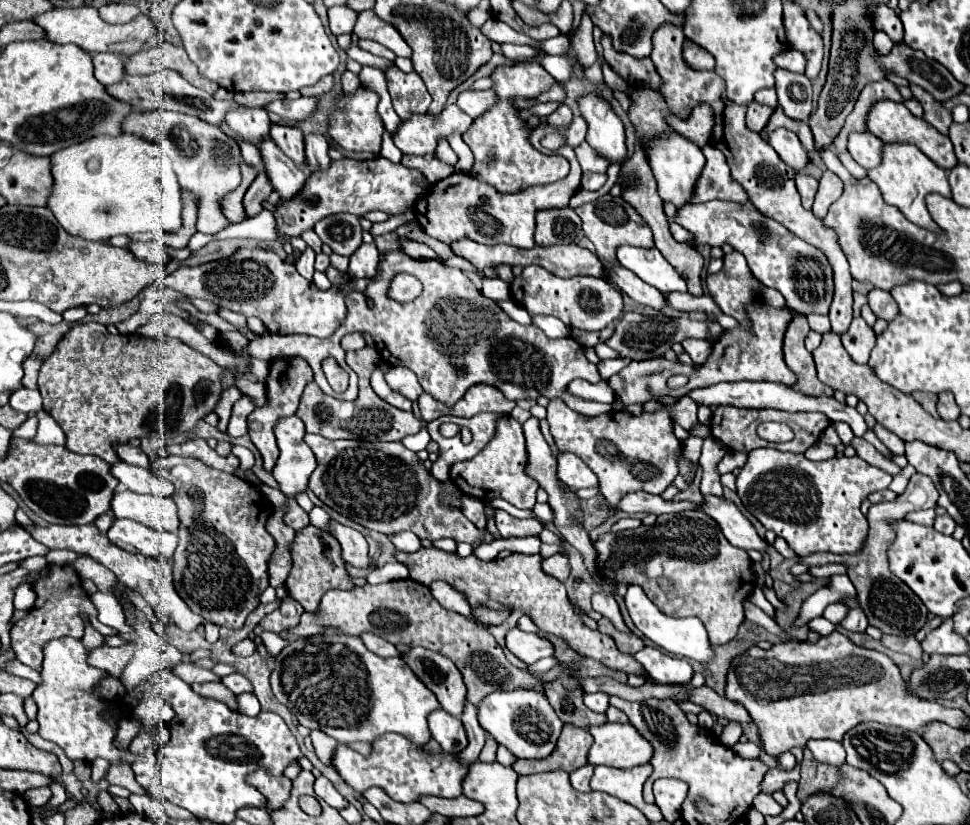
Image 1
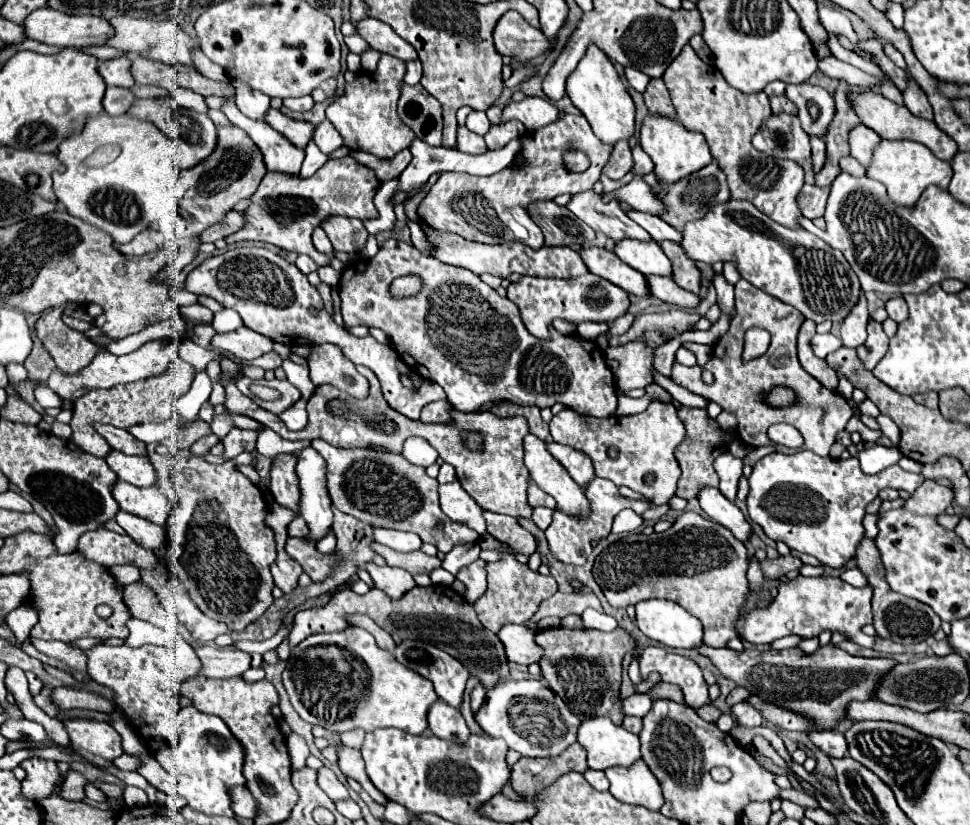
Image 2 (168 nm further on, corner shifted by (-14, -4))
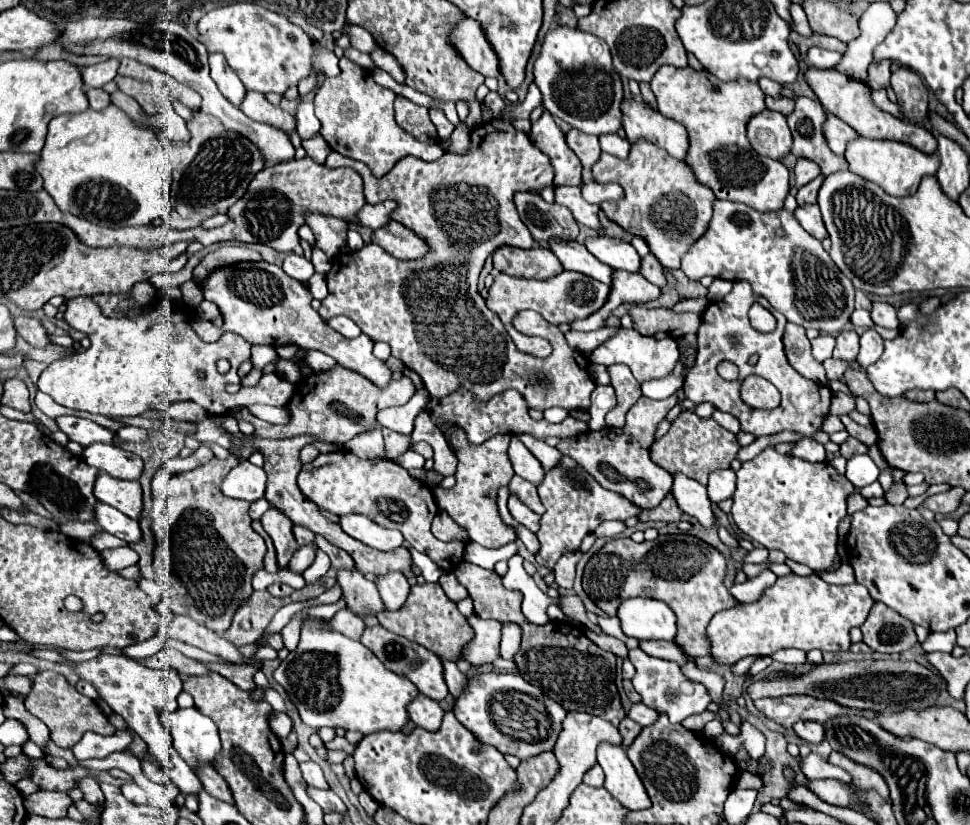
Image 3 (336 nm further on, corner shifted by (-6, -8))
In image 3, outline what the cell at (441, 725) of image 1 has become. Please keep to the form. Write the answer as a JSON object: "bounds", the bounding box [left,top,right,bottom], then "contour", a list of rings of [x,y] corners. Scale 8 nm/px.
{"bounds":[408,695,444,731],"contour":[[[418,695],[416,701],[412,701],[408,705],[408,715],[418,727],[422,727],[426,731],[438,731],[442,719],[444,719],[444,709],[430,697]]]}

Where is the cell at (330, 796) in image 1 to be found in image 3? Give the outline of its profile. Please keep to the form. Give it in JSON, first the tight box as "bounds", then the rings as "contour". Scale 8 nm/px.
{"bounds":[300,761,330,789],"contour":[[[306,761],[306,763],[300,763],[300,769],[302,769],[302,775],[304,775],[308,785],[318,787],[318,789],[330,789],[326,779],[324,779],[324,773],[322,773],[320,765],[316,765],[314,761]]]}

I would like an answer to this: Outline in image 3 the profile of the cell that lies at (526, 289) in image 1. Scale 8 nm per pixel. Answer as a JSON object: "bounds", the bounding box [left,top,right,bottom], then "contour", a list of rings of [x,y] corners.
{"bounds":[486,271,610,357],"contour":[[[564,271],[556,277],[546,279],[546,281],[518,279],[518,277],[510,277],[510,275],[500,273],[494,279],[494,285],[490,287],[486,303],[492,311],[498,313],[498,317],[502,319],[506,331],[510,333],[510,337],[514,339],[518,349],[522,349],[524,353],[534,353],[536,357],[548,357],[550,355],[550,343],[540,339],[540,337],[536,339],[536,337],[530,337],[530,335],[524,335],[524,333],[516,331],[514,325],[512,325],[514,315],[524,311],[524,309],[532,309],[532,311],[540,313],[552,325],[572,323],[576,319],[584,319],[584,317],[596,313],[608,301],[608,295],[610,295],[608,285],[604,285],[604,283],[592,279],[592,277],[586,277],[582,273],[574,273],[574,271]]]}

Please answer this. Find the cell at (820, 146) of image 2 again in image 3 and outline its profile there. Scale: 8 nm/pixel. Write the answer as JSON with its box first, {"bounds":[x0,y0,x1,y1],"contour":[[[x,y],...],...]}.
{"bounds":[794,157,820,187],"contour":[[[798,157],[794,175],[796,175],[796,187],[802,187],[820,175],[820,167],[816,167],[816,163],[806,157]]]}

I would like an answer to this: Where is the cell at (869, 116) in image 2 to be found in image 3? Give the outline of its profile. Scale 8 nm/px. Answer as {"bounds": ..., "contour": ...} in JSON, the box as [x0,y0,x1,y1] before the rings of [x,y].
{"bounds":[806,67,938,153],"contour":[[[808,67],[806,71],[806,79],[810,83],[810,87],[814,89],[814,93],[818,95],[818,101],[824,105],[824,109],[836,117],[840,117],[844,123],[848,123],[858,135],[864,135],[868,139],[890,139],[890,141],[900,141],[900,143],[908,143],[924,153],[936,153],[938,149],[938,141],[936,137],[926,129],[920,127],[916,123],[898,119],[882,109],[878,109],[870,97],[868,97],[868,89],[864,83],[856,81],[856,79],[846,79],[846,75],[834,71],[834,69],[814,69]]]}

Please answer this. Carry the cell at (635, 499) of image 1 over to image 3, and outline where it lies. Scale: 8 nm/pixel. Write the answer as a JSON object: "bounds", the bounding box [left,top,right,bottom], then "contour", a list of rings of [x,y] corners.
{"bounds":[536,457,642,569],"contour":[[[564,457],[556,469],[546,471],[544,481],[538,487],[538,495],[546,507],[542,519],[540,519],[540,531],[536,533],[540,541],[540,551],[536,553],[536,563],[552,569],[556,561],[564,555],[564,551],[578,551],[582,545],[582,539],[592,533],[600,523],[618,519],[626,521],[630,517],[636,517],[642,513],[640,507],[636,507],[632,501],[622,497],[620,493],[602,489],[576,461],[570,457]]]}

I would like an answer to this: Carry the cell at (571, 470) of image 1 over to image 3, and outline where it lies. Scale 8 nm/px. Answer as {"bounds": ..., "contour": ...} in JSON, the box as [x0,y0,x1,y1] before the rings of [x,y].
{"bounds":[518,435,562,471],"contour":[[[518,435],[520,441],[532,451],[532,455],[542,463],[542,467],[546,471],[554,469],[556,465],[560,465],[562,453],[556,451],[556,447],[550,447],[544,443],[544,439],[536,439],[536,437],[528,437],[528,435]]]}

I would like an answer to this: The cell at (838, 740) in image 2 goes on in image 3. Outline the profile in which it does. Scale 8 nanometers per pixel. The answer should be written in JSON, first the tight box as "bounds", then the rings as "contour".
{"bounds":[792,721,826,745],"contour":[[[798,721],[792,729],[796,731],[798,737],[802,737],[806,743],[812,743],[812,745],[820,745],[826,739],[824,727],[814,721]]]}

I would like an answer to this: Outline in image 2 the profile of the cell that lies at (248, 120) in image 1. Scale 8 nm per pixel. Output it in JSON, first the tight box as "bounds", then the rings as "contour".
{"bounds":[232,81,270,119],"contour":[[[232,81],[232,87],[236,89],[234,93],[234,99],[236,99],[236,105],[238,109],[252,117],[252,119],[264,119],[266,111],[270,109],[270,99],[268,95],[260,93],[260,91],[254,91],[252,87],[244,85],[242,81]]]}

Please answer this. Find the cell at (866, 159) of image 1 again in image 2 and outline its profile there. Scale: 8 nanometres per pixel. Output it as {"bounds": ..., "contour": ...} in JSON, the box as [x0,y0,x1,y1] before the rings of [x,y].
{"bounds":[848,125,880,167],"contour":[[[856,125],[856,127],[848,133],[850,155],[852,155],[854,159],[858,159],[864,167],[868,167],[868,161],[872,159],[872,149],[876,147],[876,143],[880,143],[878,133],[874,133],[872,129],[868,129],[866,125]]]}

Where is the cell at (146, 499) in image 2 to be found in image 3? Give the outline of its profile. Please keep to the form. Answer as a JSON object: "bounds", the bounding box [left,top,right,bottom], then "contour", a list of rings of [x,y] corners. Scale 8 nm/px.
{"bounds":[96,473,142,519],"contour":[[[100,473],[96,479],[96,499],[118,509],[130,519],[140,519],[142,515],[142,489],[138,481],[120,481]]]}

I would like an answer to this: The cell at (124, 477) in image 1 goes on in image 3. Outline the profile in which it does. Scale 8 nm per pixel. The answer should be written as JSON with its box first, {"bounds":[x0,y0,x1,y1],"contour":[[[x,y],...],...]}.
{"bounds":[82,445,142,481],"contour":[[[90,445],[82,453],[84,461],[116,479],[136,481],[142,475],[142,459],[122,447],[114,445]]]}

